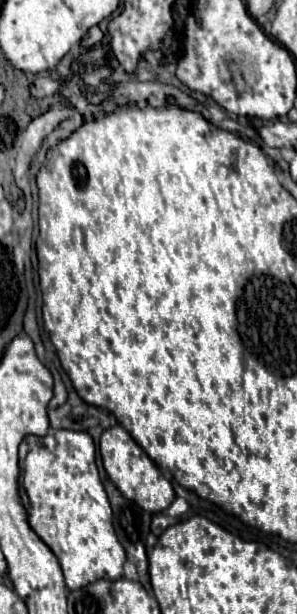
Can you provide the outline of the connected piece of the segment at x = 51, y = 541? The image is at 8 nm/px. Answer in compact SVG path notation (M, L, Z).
M49 430L45 438L27 436L21 442L19 452L27 452L23 462L23 488L29 500L25 500L29 512L29 524L39 534L39 538L53 550L57 556L65 584L69 590L79 590L85 584L97 580L117 580L123 576L125 564L125 550L119 544L113 522L111 522L111 506L107 500L107 492L100 480L96 466L96 447L93 438L87 432L73 432L73 430Z

